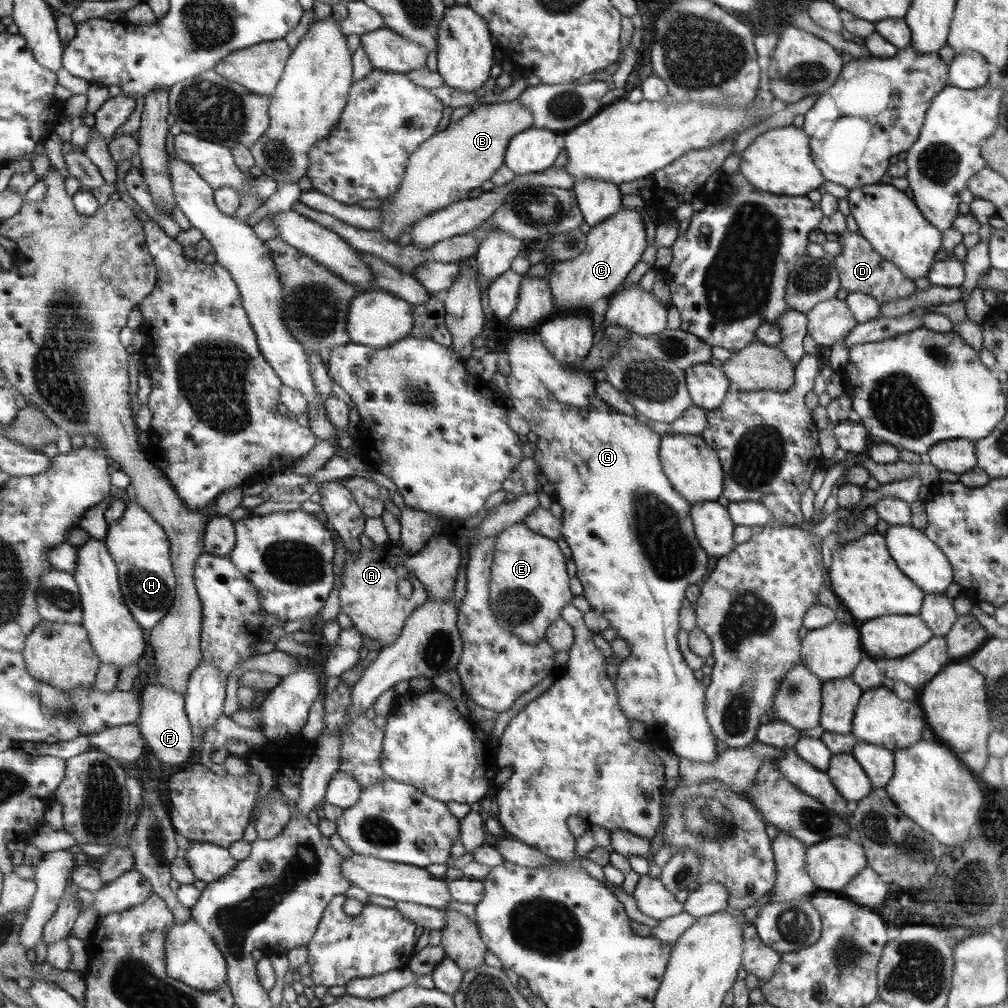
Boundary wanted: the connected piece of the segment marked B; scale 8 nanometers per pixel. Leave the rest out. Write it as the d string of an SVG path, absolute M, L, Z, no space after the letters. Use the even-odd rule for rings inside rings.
M518 100L501 102L500 104L478 105L472 107L469 114L460 120L449 122L446 128L435 132L410 155L406 164L406 172L398 190L386 198L381 198L381 205L377 207L377 211L381 213L381 224L377 226L377 231L381 231L381 234L388 241L395 242L403 231L411 230L411 225L415 221L423 219L423 216L468 198L469 191L490 180L490 177L503 164L509 140L518 135L519 132L531 127L531 124L531 112L524 108Z

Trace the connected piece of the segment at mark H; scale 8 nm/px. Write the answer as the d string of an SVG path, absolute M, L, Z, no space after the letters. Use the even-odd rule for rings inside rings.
M131 480L124 491L128 497L127 500L123 500L127 504L126 514L121 520L110 526L105 542L110 549L111 555L117 562L120 585L122 586L127 606L129 606L139 626L143 630L150 630L150 628L155 627L155 624L159 623L159 620L162 620L163 615L174 604L174 592L177 590L177 582L174 580L174 568L170 564L170 542L166 538L165 530L162 529L162 526L146 512L142 505L135 502L135 492Z

